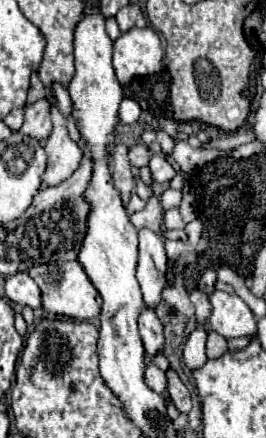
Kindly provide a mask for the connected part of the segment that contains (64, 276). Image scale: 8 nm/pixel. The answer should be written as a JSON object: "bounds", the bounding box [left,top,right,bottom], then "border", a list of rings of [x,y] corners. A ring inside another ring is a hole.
{"bounds":[28,260,102,320],"border":[[[78,260],[74,262],[52,262],[52,264],[40,264],[28,270],[32,280],[42,290],[42,306],[44,310],[60,316],[70,316],[76,320],[90,320],[100,314],[102,308],[102,296],[86,276],[82,264]]]}

